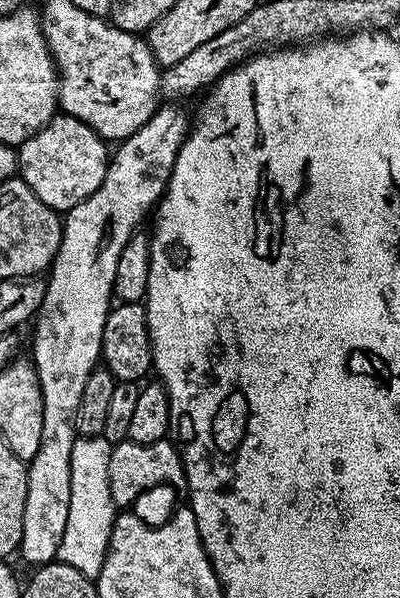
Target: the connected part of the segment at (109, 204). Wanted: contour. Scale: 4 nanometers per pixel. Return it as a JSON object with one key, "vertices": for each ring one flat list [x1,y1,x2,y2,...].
{"vertices":[[176,103,166,104,169,104,166,108,165,105,158,107,152,118,135,130,135,134,116,145,99,190,83,198,79,206,63,216,61,245,47,272,45,297,41,311,35,317,37,329,33,332,31,363,39,378,39,390,43,390,43,439,39,441,39,454,35,454,35,458,27,464,27,506,23,510,23,538,19,549,19,556,32,566,52,564,57,560,59,542,63,542,63,530,67,530,67,510,71,510,71,446,75,446,78,438,75,414,79,410,79,398,83,398,87,378,91,378,101,360,103,326,115,300,113,283,115,269,119,267,119,254,134,232,142,227,141,219,150,215,151,209,165,192,175,158,189,135,190,113,188,116,183,109,176,108,173,105]]}

